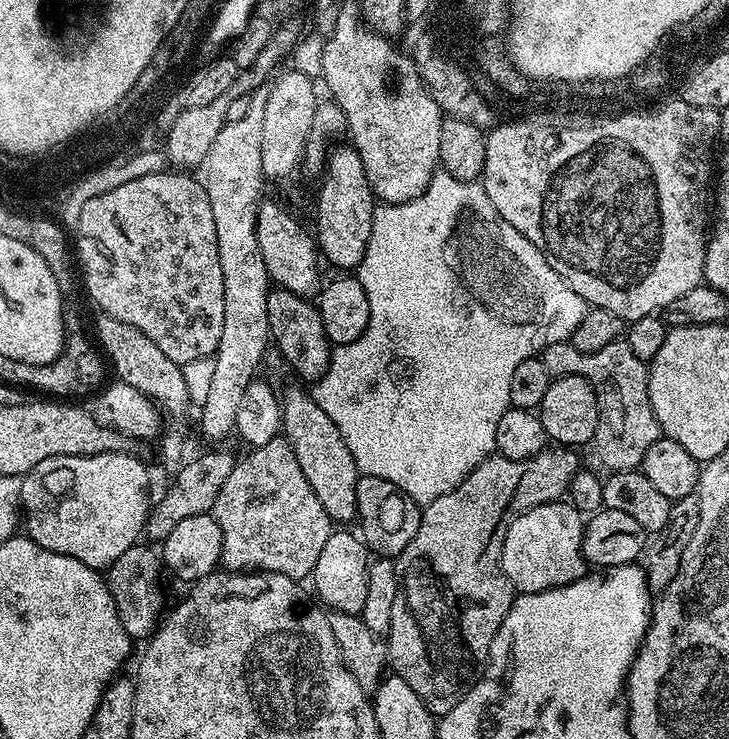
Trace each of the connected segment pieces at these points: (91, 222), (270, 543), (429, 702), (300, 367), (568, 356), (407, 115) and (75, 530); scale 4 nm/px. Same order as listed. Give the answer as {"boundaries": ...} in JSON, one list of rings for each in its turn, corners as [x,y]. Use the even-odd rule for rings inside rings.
{"boundaries":[[[[165,170],[160,173],[146,174],[144,177],[134,178],[117,189],[109,190],[106,194],[100,194],[96,198],[86,201],[81,206],[81,216],[74,223],[76,240],[74,236],[74,252],[78,257],[78,268],[84,271],[84,288],[88,296],[101,309],[103,315],[110,318],[118,318],[146,334],[170,362],[178,365],[186,365],[195,360],[207,360],[215,357],[222,337],[223,324],[223,280],[222,267],[218,256],[218,239],[215,234],[213,211],[210,208],[210,198],[207,197],[205,185],[195,180],[192,174],[185,174],[180,170]]],[[[276,435],[270,442],[253,447],[248,453],[249,456],[240,456],[235,461],[210,511],[222,530],[220,564],[228,568],[261,568],[264,574],[277,572],[291,580],[303,581],[311,577],[318,554],[322,554],[322,546],[326,546],[333,534],[334,521],[326,510],[322,510],[318,494],[310,490],[310,482],[306,482],[306,474],[302,474],[302,466],[298,466],[298,458],[294,458],[294,450],[283,435]]],[[[552,446],[525,460],[506,458],[499,454],[487,456],[457,488],[442,494],[442,498],[423,505],[420,514],[420,525],[414,534],[414,538],[410,538],[408,545],[403,548],[399,556],[395,557],[396,577],[398,577],[400,589],[398,590],[398,598],[394,598],[390,630],[386,633],[390,668],[395,675],[400,676],[406,682],[406,686],[410,686],[410,690],[414,690],[414,694],[418,694],[418,698],[422,698],[424,705],[434,714],[443,714],[454,710],[454,706],[458,706],[460,699],[475,686],[477,679],[484,675],[484,667],[488,665],[488,659],[490,658],[490,642],[494,642],[494,634],[498,634],[498,626],[502,622],[502,618],[506,618],[514,599],[512,584],[506,578],[506,574],[500,565],[506,530],[519,512],[525,512],[534,506],[545,504],[551,500],[559,500],[571,489],[572,478],[581,467],[579,458],[572,452],[575,451],[568,446]]],[[[279,286],[273,287],[266,298],[269,330],[274,348],[284,355],[284,360],[304,380],[321,380],[330,366],[333,345],[322,326],[320,309],[309,297],[299,296]]],[[[624,338],[610,342],[610,346],[594,354],[574,350],[571,342],[552,344],[544,349],[542,359],[549,376],[581,376],[594,386],[600,411],[594,449],[600,455],[601,462],[608,467],[607,471],[637,471],[642,458],[646,458],[646,450],[662,439],[660,423],[658,418],[654,418],[654,410],[650,406],[648,364],[645,360],[634,355],[634,350],[630,350]]],[[[353,12],[338,13],[332,33],[326,36],[322,54],[322,82],[332,95],[329,97],[344,111],[346,132],[352,135],[351,147],[355,148],[358,158],[362,158],[362,166],[366,166],[366,178],[372,187],[372,195],[385,204],[410,202],[418,198],[426,186],[430,186],[438,171],[442,122],[446,116],[428,92],[416,63],[407,51],[399,47],[396,49],[387,35],[369,28]]],[[[127,451],[103,452],[97,456],[51,456],[38,462],[36,468],[23,473],[20,482],[22,520],[28,529],[26,535],[38,546],[54,554],[78,558],[86,566],[106,570],[130,546],[145,535],[145,524],[150,511],[148,502],[148,468]]]]}

